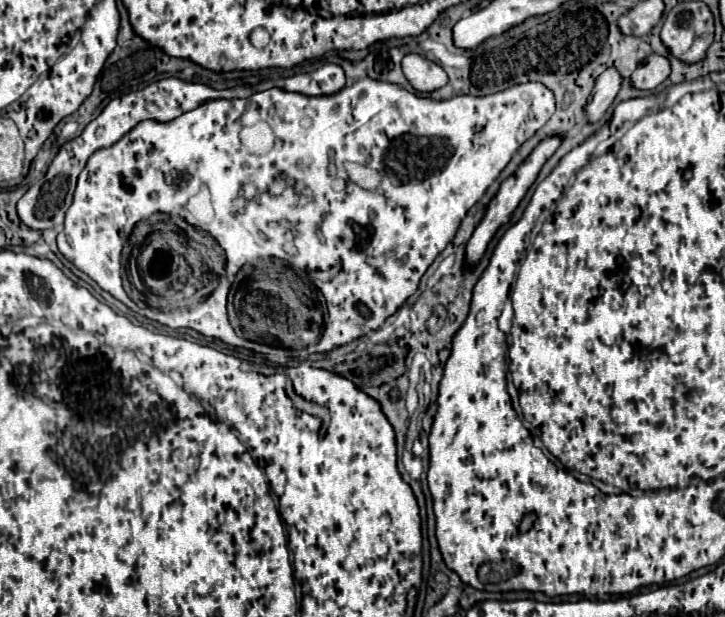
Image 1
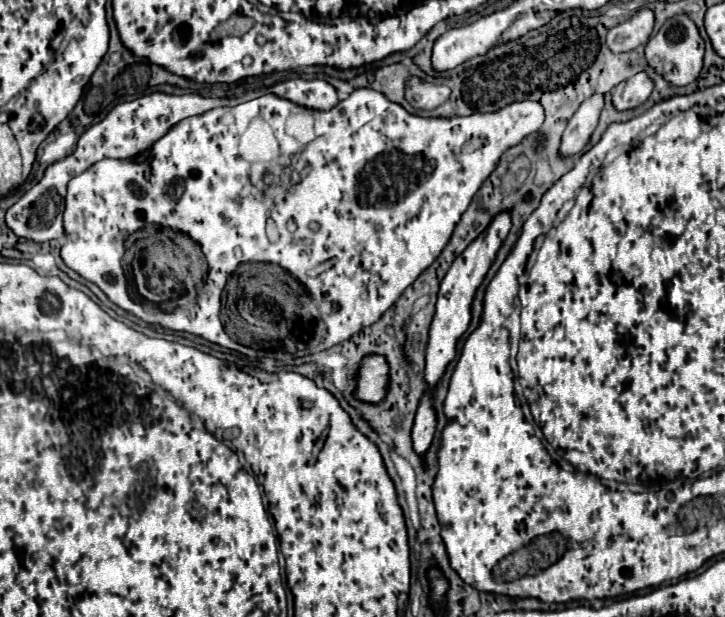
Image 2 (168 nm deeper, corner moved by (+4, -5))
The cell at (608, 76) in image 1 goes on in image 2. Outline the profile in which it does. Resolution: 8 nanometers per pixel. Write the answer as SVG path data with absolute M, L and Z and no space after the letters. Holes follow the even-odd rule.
M592 96L592 98L584 100L584 104L580 104L578 112L570 118L570 122L562 134L562 144L558 148L558 156L562 156L562 158L574 156L586 148L586 144L598 124L602 106L604 106L604 100L600 100L600 96Z

